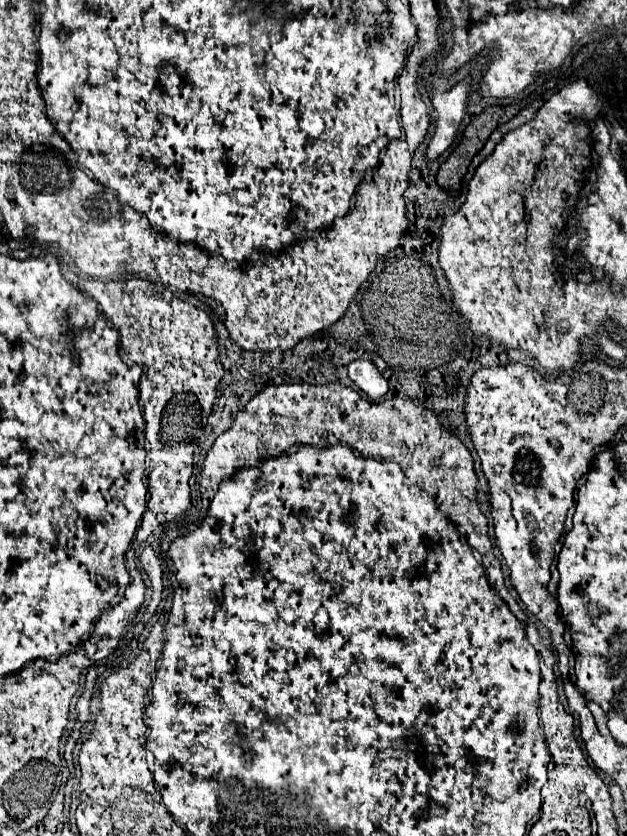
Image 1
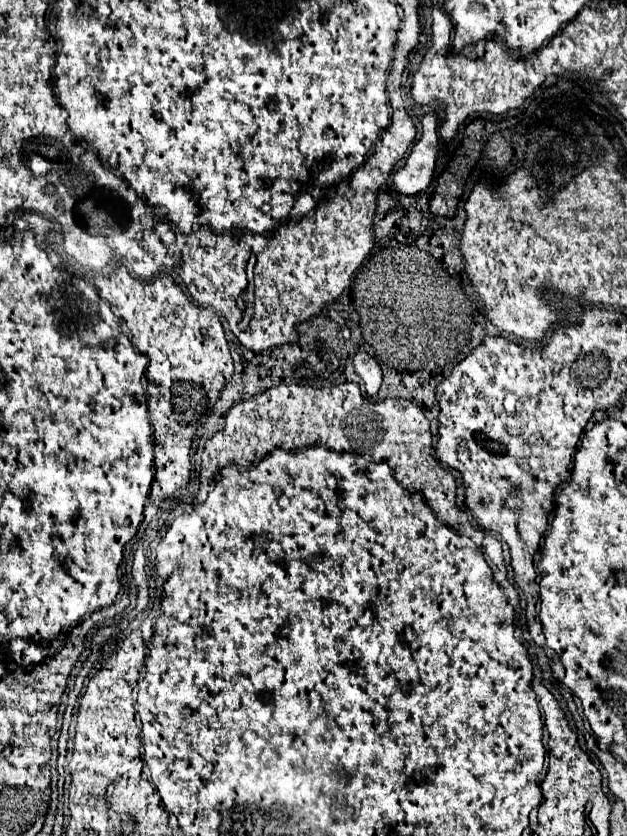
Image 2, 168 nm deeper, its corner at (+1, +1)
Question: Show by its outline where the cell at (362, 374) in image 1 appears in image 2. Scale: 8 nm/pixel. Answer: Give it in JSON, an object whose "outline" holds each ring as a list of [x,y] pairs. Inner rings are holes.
{"outline":[[[358,352],[354,356],[354,370],[364,380],[366,394],[374,396],[380,390],[380,384],[382,384],[382,370],[380,370],[378,362],[370,354]]]}

